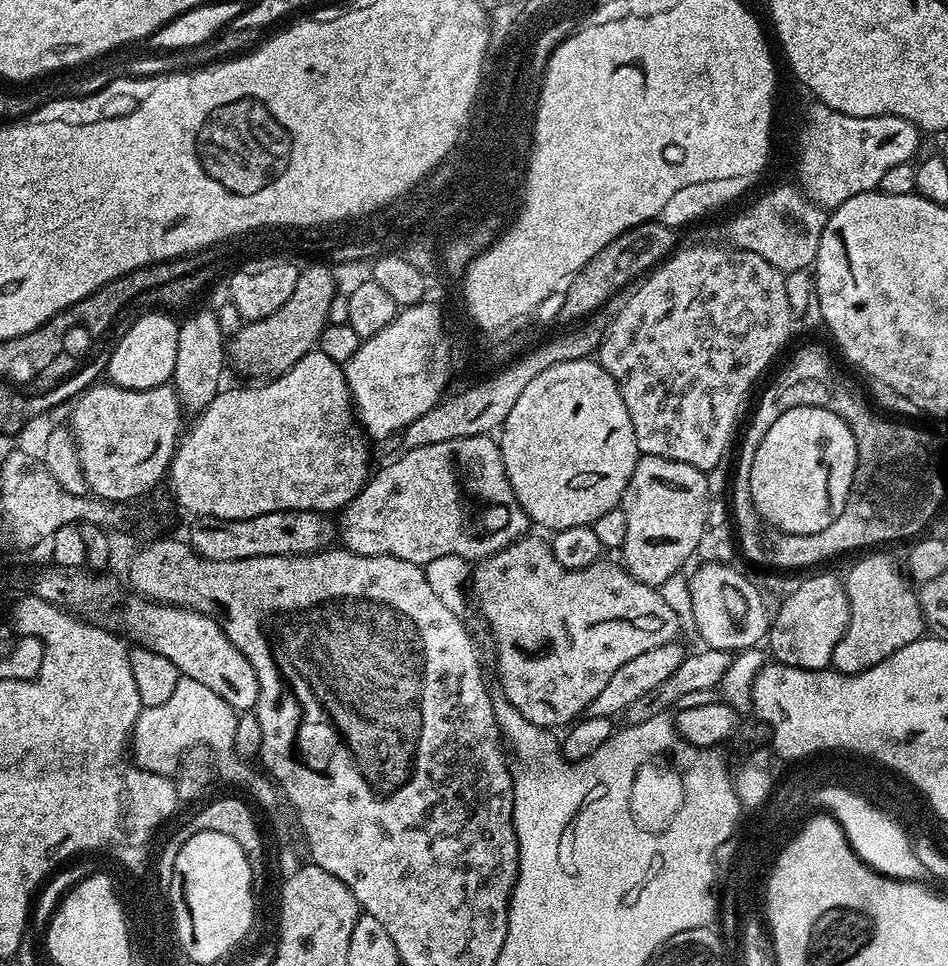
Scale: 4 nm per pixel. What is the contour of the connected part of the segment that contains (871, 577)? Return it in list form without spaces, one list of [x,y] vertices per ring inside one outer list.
[[[872,550],[864,554],[861,560],[856,560],[849,566],[848,577],[845,575],[842,580],[844,589],[848,592],[850,618],[838,646],[834,646],[831,667],[835,671],[845,672],[848,676],[878,666],[878,662],[890,658],[894,650],[902,650],[902,646],[910,646],[910,642],[919,640],[926,632],[924,616],[920,613],[920,602],[909,577],[902,571],[901,565],[900,568],[896,565],[895,558],[887,556],[884,552],[887,551]]]

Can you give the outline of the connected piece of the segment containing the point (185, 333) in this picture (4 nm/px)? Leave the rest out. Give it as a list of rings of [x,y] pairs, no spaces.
[[[193,311],[191,314],[188,314],[193,314],[193,316],[188,316],[185,320],[181,319],[179,321],[178,358],[174,362],[174,374],[172,375],[171,383],[180,396],[181,405],[187,411],[189,408],[192,414],[199,414],[216,397],[216,393],[221,391],[222,383],[220,384],[220,379],[224,376],[224,360],[226,364],[226,337],[222,334],[222,330],[218,326],[218,318],[215,311],[195,312]]]

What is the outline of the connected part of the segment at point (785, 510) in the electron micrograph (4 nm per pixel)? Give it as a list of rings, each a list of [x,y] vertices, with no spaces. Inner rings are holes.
[[[794,406],[766,430],[750,469],[752,506],[761,521],[794,535],[826,530],[846,506],[856,469],[856,439],[842,417],[818,406]]]

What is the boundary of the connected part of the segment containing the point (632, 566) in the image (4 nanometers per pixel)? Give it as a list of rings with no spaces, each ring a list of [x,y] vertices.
[[[641,455],[624,491],[622,507],[626,514],[626,542],[622,563],[628,573],[643,584],[658,586],[677,575],[688,559],[696,556],[708,513],[708,478],[686,462]]]

